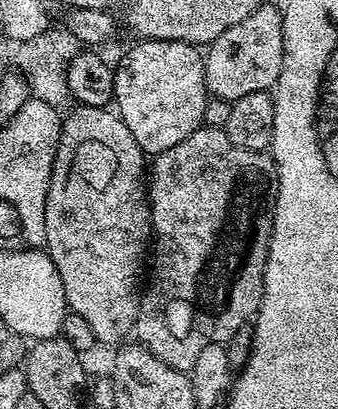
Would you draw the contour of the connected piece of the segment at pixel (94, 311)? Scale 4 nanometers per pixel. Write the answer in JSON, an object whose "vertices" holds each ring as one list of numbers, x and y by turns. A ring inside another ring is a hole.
{"vertices":[[76,106,69,116,65,115,60,122,60,141,56,147,56,157,52,160,52,177,50,178,50,186,46,194,46,238,44,244,48,257,54,262,54,266,58,266,58,274,64,283,64,293,68,299,68,307,73,312,82,314,82,318,86,318,86,322,90,322,90,328,94,330,97,341,103,344,119,345,127,332,133,331,136,314,140,311,140,302,142,299,142,280,140,284,140,259,144,256,144,251,149,251,150,237,153,235,152,230,152,209,148,202,148,194,146,191,146,154,138,146,138,142,134,142,134,134,130,134,130,130,126,126,126,122,120,119,115,111,109,110,107,107,89,108,87,106]]}

